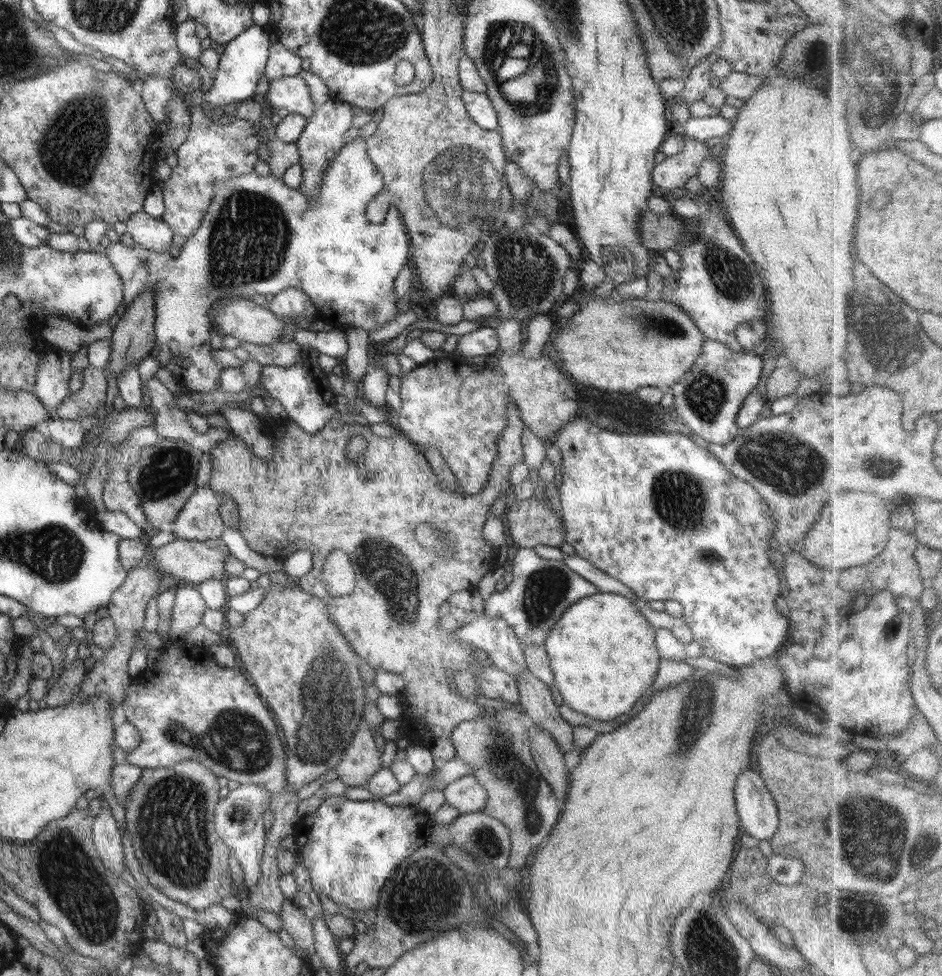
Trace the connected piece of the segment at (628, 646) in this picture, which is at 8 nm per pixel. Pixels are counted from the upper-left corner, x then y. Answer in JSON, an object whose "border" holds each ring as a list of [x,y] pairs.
{"border":[[[598,592],[569,606],[543,644],[563,702],[572,710],[602,722],[629,714],[642,694],[654,684],[658,674],[661,657],[655,644],[655,631],[637,604],[619,594]]]}

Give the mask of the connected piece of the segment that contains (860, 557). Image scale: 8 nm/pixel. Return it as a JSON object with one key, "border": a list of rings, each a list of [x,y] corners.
{"border":[[[846,492],[842,500],[828,500],[820,520],[801,541],[802,556],[826,570],[844,570],[869,565],[889,546],[893,512],[888,502],[874,492]]]}

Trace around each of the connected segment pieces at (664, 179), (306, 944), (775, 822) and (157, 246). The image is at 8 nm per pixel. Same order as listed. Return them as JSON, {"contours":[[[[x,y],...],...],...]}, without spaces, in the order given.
{"contours":[[[[684,136],[684,139],[682,152],[666,157],[652,169],[651,179],[658,192],[684,189],[687,180],[697,176],[700,164],[709,154],[706,142],[688,136]]],[[[285,900],[278,915],[295,944],[309,956],[316,954],[313,922],[306,918],[302,907],[296,901]]],[[[748,766],[738,775],[735,804],[742,832],[756,840],[770,840],[779,827],[779,813],[762,776]]],[[[144,211],[132,214],[125,222],[136,245],[152,252],[169,252],[174,231],[162,218],[152,218]]]]}

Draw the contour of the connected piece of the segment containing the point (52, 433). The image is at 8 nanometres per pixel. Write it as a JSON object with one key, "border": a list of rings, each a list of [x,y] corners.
{"border":[[[60,418],[56,420],[48,419],[39,422],[34,429],[39,433],[49,436],[63,449],[78,449],[85,442],[85,428],[80,421]]]}

